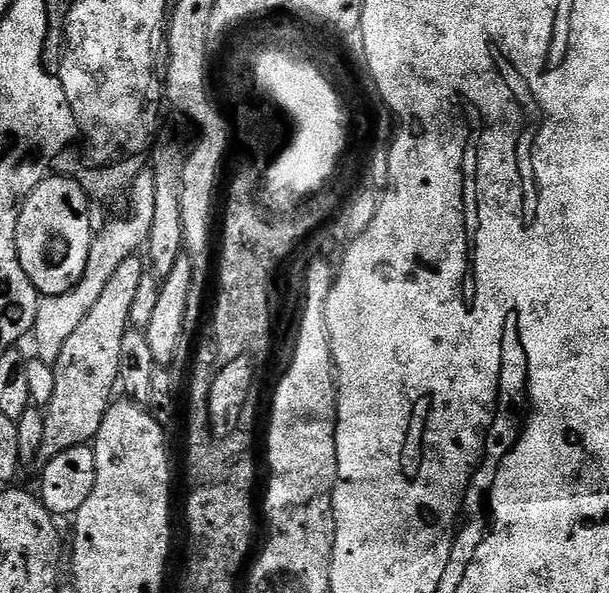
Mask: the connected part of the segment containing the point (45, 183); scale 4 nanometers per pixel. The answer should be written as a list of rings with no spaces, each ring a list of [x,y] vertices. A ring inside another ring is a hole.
[[[46,175],[25,199],[17,219],[19,262],[42,297],[67,294],[83,278],[95,227],[89,217],[91,201],[76,179]]]

